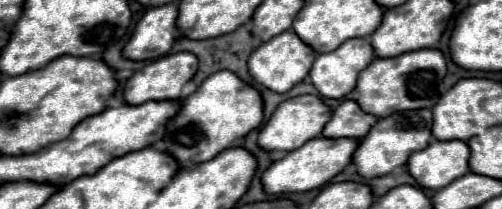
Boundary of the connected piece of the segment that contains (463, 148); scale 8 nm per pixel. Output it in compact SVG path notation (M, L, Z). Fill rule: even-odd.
M435 140L423 152L415 152L407 166L423 188L439 190L469 172L469 156L471 150L463 140Z

